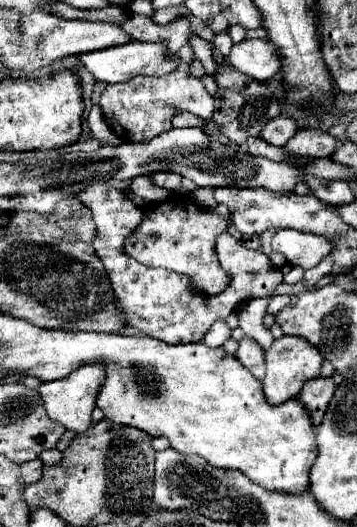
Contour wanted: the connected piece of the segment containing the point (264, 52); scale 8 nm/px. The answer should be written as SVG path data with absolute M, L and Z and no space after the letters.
M245 39L235 43L231 53L227 55L227 63L231 63L237 71L265 81L279 73L279 53L275 45L263 39Z

